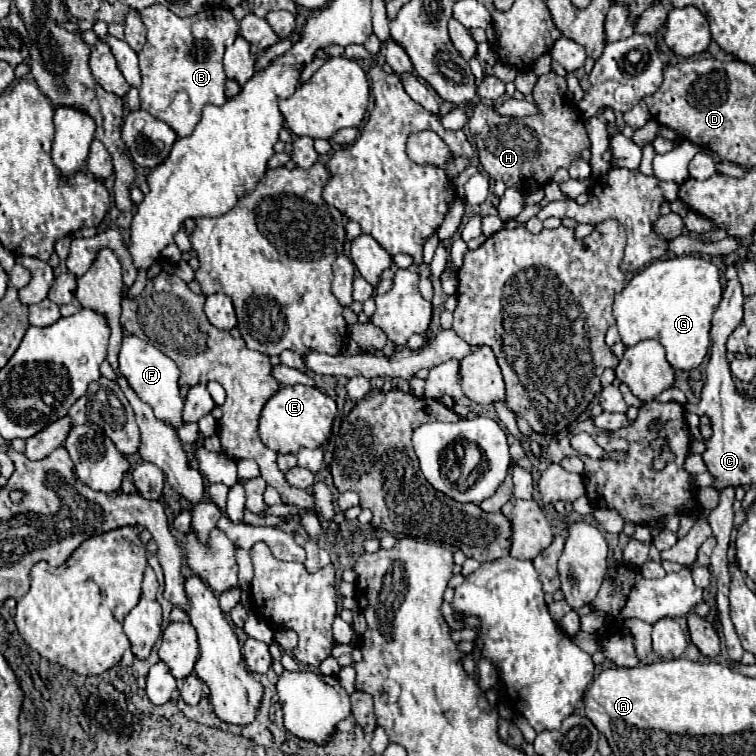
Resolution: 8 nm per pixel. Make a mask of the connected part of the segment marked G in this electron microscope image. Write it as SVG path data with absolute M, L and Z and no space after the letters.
M698 255L658 259L638 271L622 293L614 299L614 319L620 339L632 347L644 339L656 339L666 349L666 359L674 369L688 371L700 367L710 347L710 321L722 301L722 281L718 267Z

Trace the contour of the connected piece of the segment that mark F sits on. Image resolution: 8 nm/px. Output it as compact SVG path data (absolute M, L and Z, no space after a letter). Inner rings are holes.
M130 335L130 337L124 337L124 341L122 341L118 365L120 365L122 375L130 383L130 387L138 393L138 397L154 409L156 419L174 429L180 429L184 423L182 421L184 399L180 397L180 387L178 387L180 371L176 367L176 363L170 357L162 355L162 351L158 351L154 345L148 345L142 339Z

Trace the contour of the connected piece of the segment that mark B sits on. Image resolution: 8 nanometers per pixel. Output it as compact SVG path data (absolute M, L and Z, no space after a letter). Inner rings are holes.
M154 5L140 13L146 27L146 43L140 51L140 101L152 117L168 123L180 137L188 137L198 123L204 105L224 105L226 73L222 67L225 49L234 43L239 22L230 9L210 7L192 17L178 17L168 7Z

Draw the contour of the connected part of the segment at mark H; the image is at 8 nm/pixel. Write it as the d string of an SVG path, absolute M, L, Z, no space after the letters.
M554 71L539 76L532 95L540 107L540 115L534 117L506 117L496 111L492 103L478 103L468 121L470 133L476 141L482 169L494 181L504 181L506 187L516 187L526 193L530 189L548 183L556 171L556 165L570 167L584 149L590 147L584 121L566 98L567 83Z

